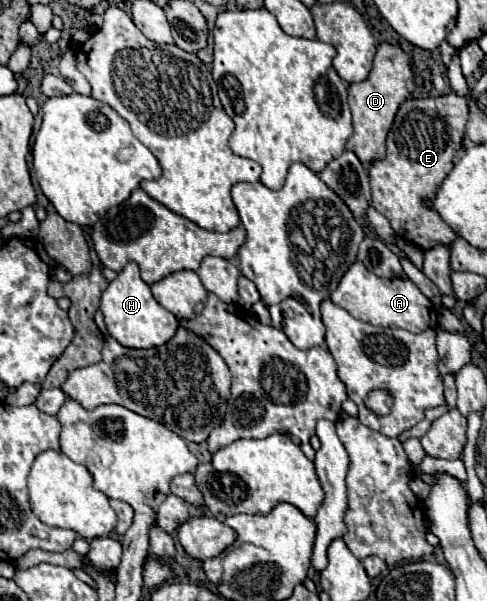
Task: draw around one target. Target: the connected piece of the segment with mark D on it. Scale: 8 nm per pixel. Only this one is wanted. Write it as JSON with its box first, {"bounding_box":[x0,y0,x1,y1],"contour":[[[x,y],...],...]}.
{"bounding_box":[346,42,416,162],"contour":[[[380,42],[374,56],[374,66],[366,80],[348,86],[348,104],[352,110],[354,134],[346,140],[346,148],[352,150],[362,162],[382,160],[386,156],[386,134],[392,128],[394,116],[400,104],[416,90],[416,72],[412,68],[412,58],[398,44]]]}

